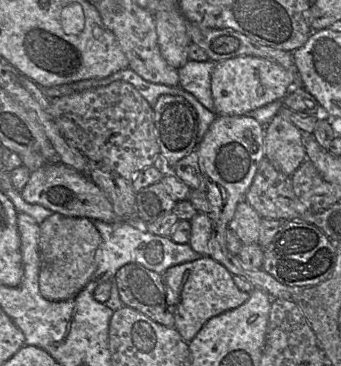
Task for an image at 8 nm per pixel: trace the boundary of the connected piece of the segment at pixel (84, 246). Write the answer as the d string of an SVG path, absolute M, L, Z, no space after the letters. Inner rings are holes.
M54 213L39 224L39 290L43 298L53 302L74 299L96 270L96 251L100 243L101 236L88 218Z

